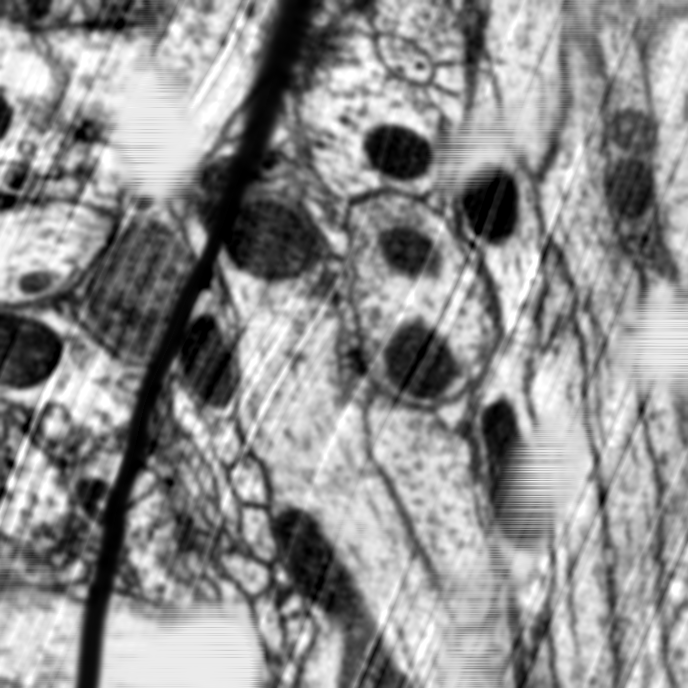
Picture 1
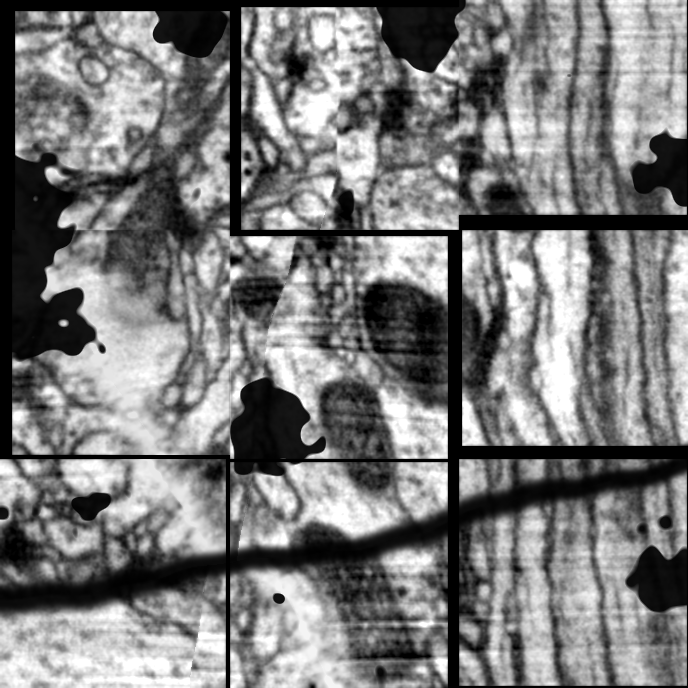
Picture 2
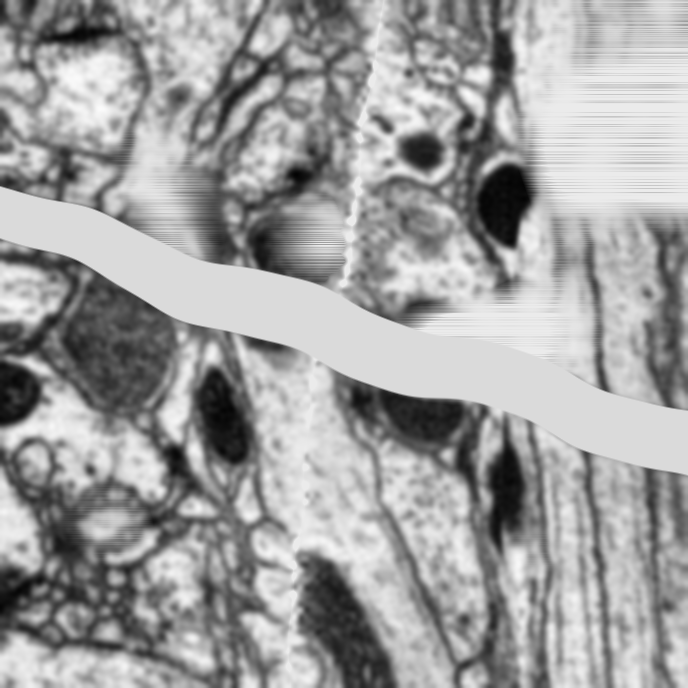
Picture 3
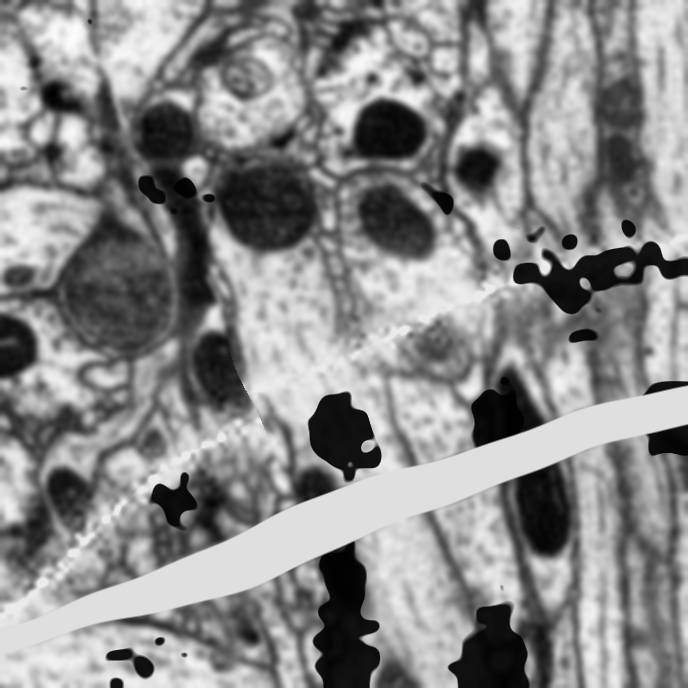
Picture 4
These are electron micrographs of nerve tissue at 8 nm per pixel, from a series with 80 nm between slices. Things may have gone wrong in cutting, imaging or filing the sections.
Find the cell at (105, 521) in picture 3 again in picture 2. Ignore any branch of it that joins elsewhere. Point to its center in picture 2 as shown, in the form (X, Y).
(71, 540)

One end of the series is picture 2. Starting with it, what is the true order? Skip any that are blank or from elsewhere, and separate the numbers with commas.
2, 3, 1, 4

